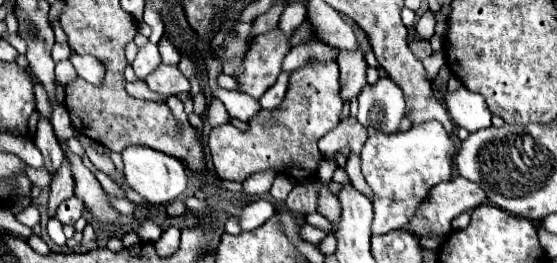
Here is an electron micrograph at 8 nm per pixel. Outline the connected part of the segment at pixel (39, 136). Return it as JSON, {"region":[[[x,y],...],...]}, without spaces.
{"region":[[[38,112],[38,130],[36,130],[36,136],[34,136],[34,144],[44,154],[46,168],[50,170],[50,174],[54,174],[60,168],[64,154],[62,154],[62,148],[60,148],[56,136],[54,136],[50,120],[44,118],[40,112]]]}

